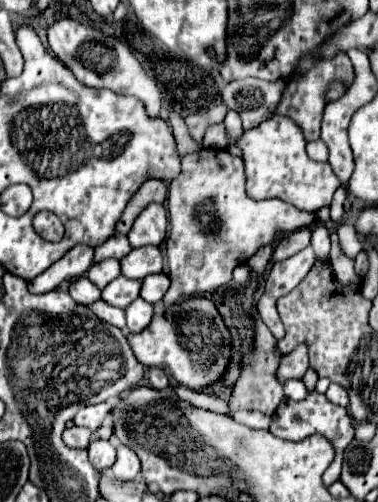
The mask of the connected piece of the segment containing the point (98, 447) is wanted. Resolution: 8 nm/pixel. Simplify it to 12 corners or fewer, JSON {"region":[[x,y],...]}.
{"region":[[92,440],[90,464],[96,470],[112,468],[116,446],[108,440]]}

